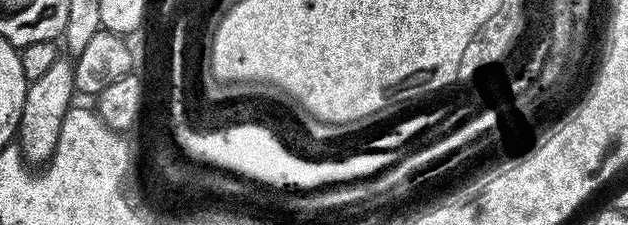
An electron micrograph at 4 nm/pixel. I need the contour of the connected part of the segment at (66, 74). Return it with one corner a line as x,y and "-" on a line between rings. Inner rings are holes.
64,56
54,60
54,65
39,80
28,83
26,104
22,104
18,131
18,145
25,162
44,164
52,157
54,148
58,144
58,136
62,132
62,120
66,120
66,112
72,109
76,97
74,65

